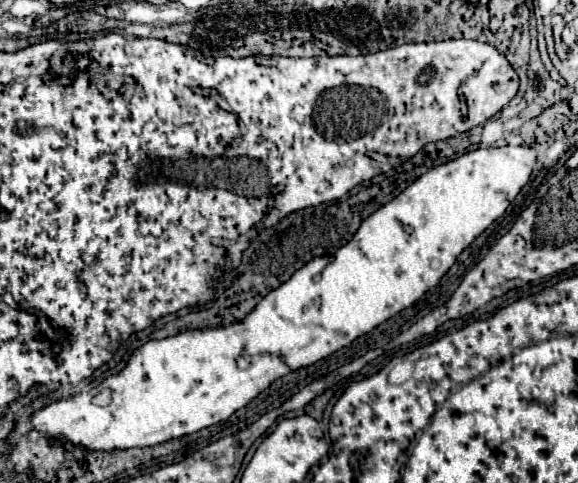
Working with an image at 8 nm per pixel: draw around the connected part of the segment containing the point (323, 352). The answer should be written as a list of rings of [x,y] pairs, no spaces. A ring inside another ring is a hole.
[[[504,146],[478,148],[428,170],[394,200],[370,214],[360,224],[350,244],[344,244],[330,256],[318,256],[318,260],[304,264],[294,272],[294,276],[290,276],[290,280],[268,292],[254,310],[246,314],[246,318],[220,328],[186,330],[164,340],[146,342],[130,354],[122,372],[106,378],[98,388],[62,398],[34,412],[30,416],[32,430],[60,446],[74,444],[84,450],[112,452],[158,446],[228,420],[276,378],[302,366],[310,366],[350,345],[352,340],[386,322],[400,310],[414,304],[426,290],[434,288],[460,252],[506,212],[514,196],[530,180],[534,162],[536,152],[532,148]],[[102,388],[112,390],[110,406],[94,404],[94,396]]]

